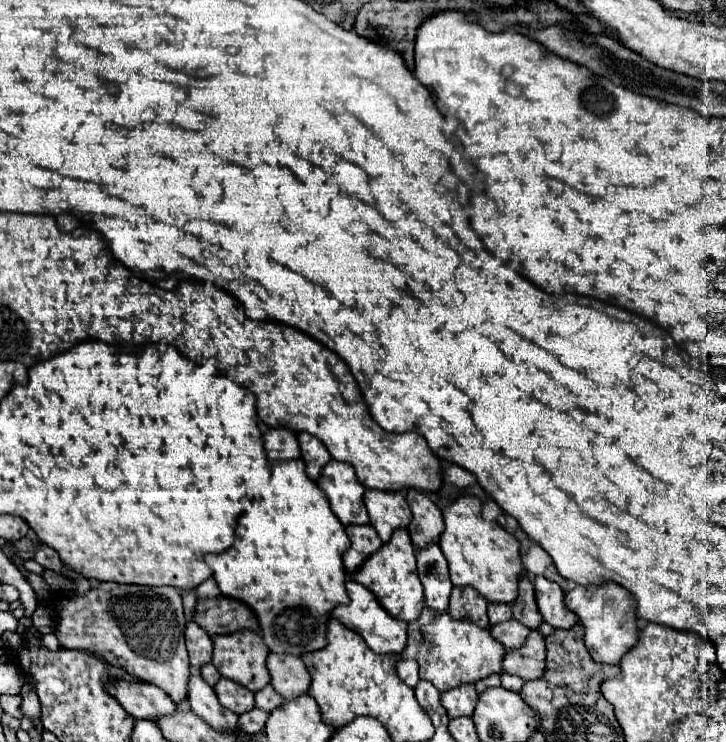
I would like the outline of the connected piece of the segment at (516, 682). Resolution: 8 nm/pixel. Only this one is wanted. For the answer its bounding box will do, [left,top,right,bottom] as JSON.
[501,673,523,693]

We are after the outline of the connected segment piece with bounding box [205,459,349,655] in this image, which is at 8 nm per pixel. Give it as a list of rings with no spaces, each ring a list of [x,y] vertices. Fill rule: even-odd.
[[[291,459],[271,465],[271,481],[263,489],[263,507],[255,513],[243,513],[235,529],[233,545],[219,555],[205,555],[205,563],[213,571],[213,579],[225,597],[243,601],[255,611],[261,625],[261,635],[271,653],[303,655],[319,651],[327,645],[329,613],[337,605],[347,605],[345,591],[347,573],[343,567],[343,553],[349,547],[345,527],[331,511],[327,497],[319,491],[319,485],[307,477],[303,459]]]

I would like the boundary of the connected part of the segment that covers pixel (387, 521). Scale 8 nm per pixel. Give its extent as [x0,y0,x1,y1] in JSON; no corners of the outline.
[365,489,411,543]

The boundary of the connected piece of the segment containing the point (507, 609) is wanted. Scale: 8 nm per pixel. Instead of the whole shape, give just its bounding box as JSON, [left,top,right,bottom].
[489,603,513,623]

